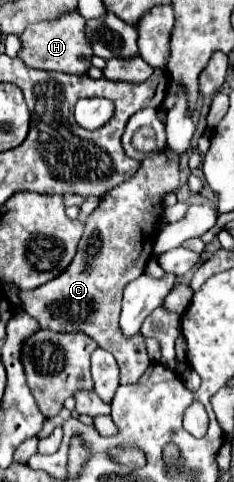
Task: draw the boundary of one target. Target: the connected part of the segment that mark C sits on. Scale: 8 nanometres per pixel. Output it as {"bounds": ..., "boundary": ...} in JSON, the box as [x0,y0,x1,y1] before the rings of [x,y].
{"bounds":[20,145,180,385],"boundary":[[[168,145],[154,157],[142,161],[140,171],[132,179],[114,187],[104,201],[86,217],[84,235],[78,245],[76,259],[52,283],[36,291],[20,291],[22,309],[34,317],[44,329],[80,331],[96,339],[96,343],[110,351],[120,367],[120,385],[136,383],[150,365],[142,333],[126,339],[118,325],[122,289],[128,281],[140,277],[152,257],[152,243],[162,223],[164,195],[180,187],[180,159]]]}

